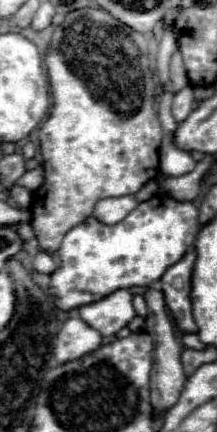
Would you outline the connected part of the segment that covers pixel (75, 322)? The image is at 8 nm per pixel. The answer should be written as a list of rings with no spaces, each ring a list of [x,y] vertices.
[[[68,318],[56,336],[54,342],[54,358],[58,364],[66,364],[78,360],[102,346],[102,336],[98,330],[88,326],[80,318]]]

